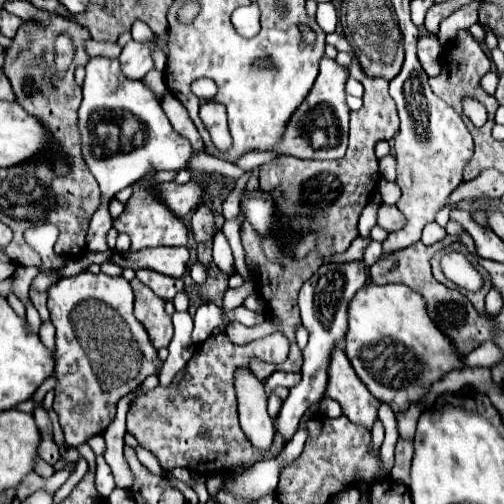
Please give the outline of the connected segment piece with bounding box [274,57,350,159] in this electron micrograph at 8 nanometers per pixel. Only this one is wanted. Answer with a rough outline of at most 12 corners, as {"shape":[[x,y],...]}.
{"shape":[[322,57],[276,153],[340,159],[348,69]]}

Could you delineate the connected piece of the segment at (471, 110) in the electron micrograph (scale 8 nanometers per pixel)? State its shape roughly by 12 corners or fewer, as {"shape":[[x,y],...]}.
{"shape":[[462,97],[462,109],[476,127],[486,123],[486,107]]}

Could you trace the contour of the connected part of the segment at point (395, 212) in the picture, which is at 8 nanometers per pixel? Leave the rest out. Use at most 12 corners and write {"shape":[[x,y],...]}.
{"shape":[[382,203],[378,225],[400,231],[406,219],[396,205]]}

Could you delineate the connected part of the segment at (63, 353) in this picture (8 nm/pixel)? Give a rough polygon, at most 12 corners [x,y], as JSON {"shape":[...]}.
{"shape":[[130,283],[48,291],[66,443],[104,433],[160,373]]}

